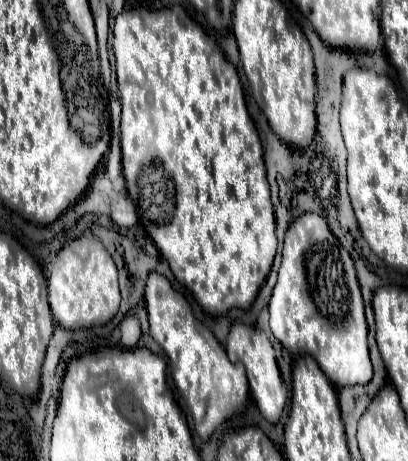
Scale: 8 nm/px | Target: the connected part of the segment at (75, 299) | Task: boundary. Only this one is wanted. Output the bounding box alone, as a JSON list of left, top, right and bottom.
[48,234,120,330]

